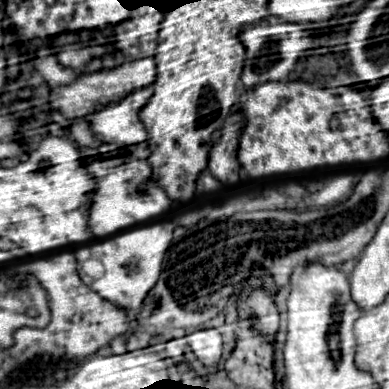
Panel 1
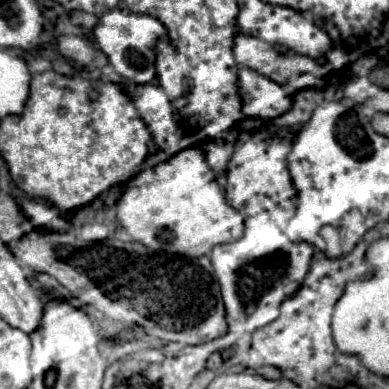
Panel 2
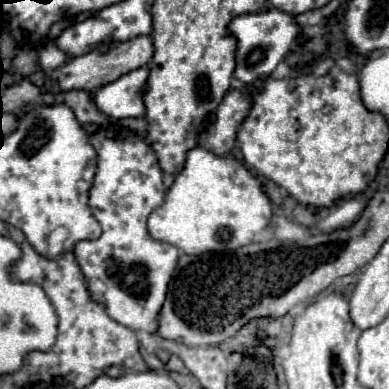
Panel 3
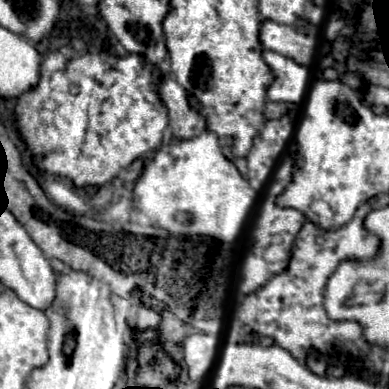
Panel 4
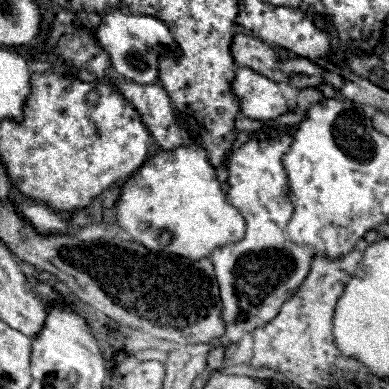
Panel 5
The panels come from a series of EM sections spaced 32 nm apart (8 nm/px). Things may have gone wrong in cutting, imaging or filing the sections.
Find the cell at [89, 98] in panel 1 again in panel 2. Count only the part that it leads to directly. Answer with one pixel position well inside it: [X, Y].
[299, 71]

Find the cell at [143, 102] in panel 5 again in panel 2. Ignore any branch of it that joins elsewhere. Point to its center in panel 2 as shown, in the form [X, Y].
[154, 105]

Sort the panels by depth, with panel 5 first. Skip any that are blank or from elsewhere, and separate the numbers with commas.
5, 2, 3, 4, 1

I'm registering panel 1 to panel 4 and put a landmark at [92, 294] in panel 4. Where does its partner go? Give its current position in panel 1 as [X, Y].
[308, 292]

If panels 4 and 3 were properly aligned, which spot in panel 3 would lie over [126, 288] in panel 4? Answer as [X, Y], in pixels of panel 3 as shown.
[278, 306]

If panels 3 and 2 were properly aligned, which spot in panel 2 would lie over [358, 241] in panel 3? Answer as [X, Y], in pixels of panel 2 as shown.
[30, 241]

